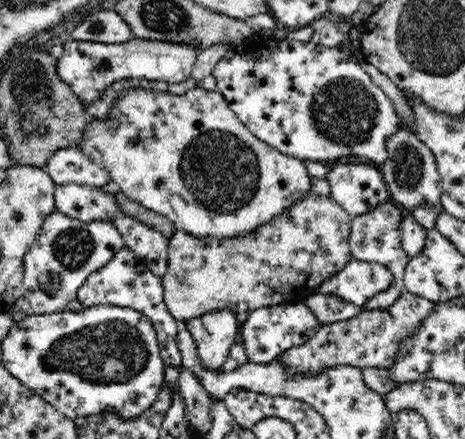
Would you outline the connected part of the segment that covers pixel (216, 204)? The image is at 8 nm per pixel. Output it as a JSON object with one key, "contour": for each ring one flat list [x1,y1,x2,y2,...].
{"contour":[[195,88,195,90,189,90,185,94,157,94,157,90,129,90,129,92,121,94,119,100,115,100,107,120,93,118,87,124,87,128,83,132,83,138,75,146,93,164,97,164,97,166,101,166,101,168,105,168,109,172,109,178,121,186,123,196,127,196,127,200,131,200,135,204,141,204,143,208,149,208,151,212,167,216,175,224,177,230,183,230,183,232,191,234,193,238,209,238,209,236,213,236,213,238,231,238,231,240,239,238,243,234,249,234,249,232,257,230,263,224,269,224,275,216,279,216,285,210,289,210,293,204,301,202,307,194,313,192,313,184,311,184,313,176,309,174,309,170,307,170,303,160,289,158,289,156,281,154,279,150,275,150,273,146,269,146,267,142,263,142,257,136,253,136,239,122,239,118,231,112,227,98,223,98,219,92,203,90,203,88]]}

